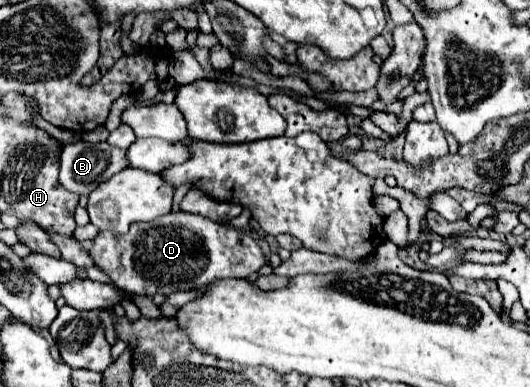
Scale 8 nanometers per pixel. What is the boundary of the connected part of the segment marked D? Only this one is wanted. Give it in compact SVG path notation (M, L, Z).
M170 212L152 222L136 222L126 234L116 234L110 230L98 232L90 254L94 262L112 278L112 282L120 290L128 294L144 294L144 296L154 296L158 292L172 294L178 290L200 290L202 286L208 286L210 282L224 276L256 274L262 266L268 264L262 248L246 232L186 212Z

